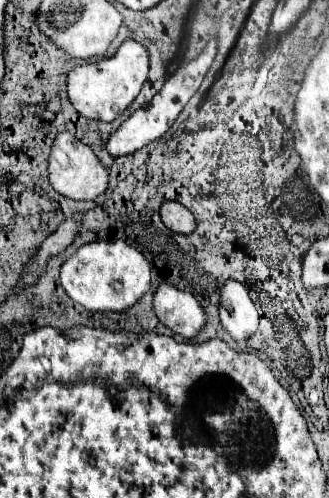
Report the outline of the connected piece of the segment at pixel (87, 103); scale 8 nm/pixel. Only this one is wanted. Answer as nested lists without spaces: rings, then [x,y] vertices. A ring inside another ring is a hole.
[[[125,39],[113,57],[105,57],[95,63],[85,63],[69,69],[67,95],[79,115],[97,121],[113,121],[139,95],[143,83],[147,81],[147,73],[149,73],[147,49],[133,39]]]

